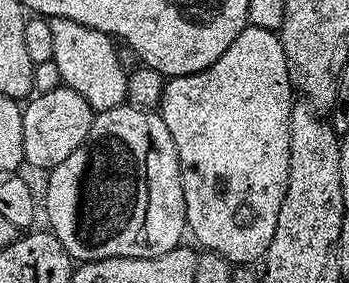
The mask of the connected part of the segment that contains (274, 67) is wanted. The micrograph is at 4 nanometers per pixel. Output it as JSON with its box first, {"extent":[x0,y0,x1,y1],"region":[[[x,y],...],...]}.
{"extent":[157,24,293,263],"region":[[[253,24],[229,43],[217,63],[200,73],[172,77],[164,84],[157,112],[169,127],[169,135],[173,135],[173,147],[177,147],[187,229],[204,250],[219,253],[232,263],[258,262],[266,254],[273,231],[277,231],[277,215],[289,179],[291,93],[293,86],[280,34]]]}

